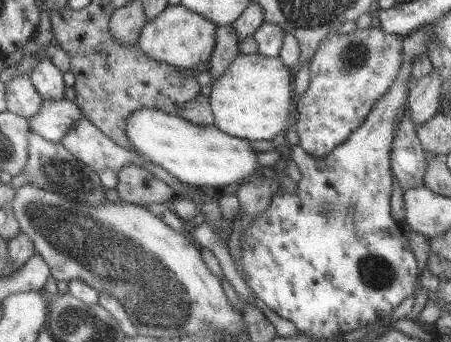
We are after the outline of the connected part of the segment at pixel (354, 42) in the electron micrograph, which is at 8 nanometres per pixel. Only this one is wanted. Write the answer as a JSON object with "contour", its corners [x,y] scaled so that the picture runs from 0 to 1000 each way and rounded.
{"contour":[[[787,82],[772,96],[736,94],[718,105],[701,152],[685,175],[685,246],[674,272],[656,287],[656,360],[647,377],[661,398],[661,424],[674,436],[681,462],[710,459],[767,412],[772,392],[785,383],[834,307],[834,292],[851,281],[869,246],[889,190],[889,105],[851,96],[843,82]]]}

